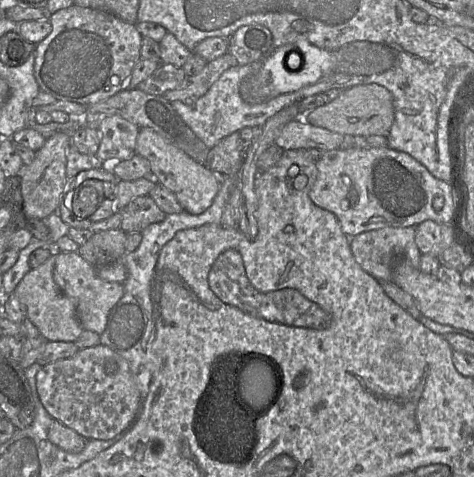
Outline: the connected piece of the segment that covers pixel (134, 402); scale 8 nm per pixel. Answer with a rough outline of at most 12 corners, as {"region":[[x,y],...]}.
{"region":[[102,344],[42,366],[39,399],[88,440],[140,413],[128,362]]}

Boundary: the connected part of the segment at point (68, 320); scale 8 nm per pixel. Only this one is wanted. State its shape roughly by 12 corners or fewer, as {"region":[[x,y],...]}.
{"region":[[57,251],[30,269],[13,294],[47,341],[84,330],[55,283]]}

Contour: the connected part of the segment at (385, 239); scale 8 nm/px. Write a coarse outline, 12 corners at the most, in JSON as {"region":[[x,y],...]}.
{"region":[[385,227],[349,237],[356,262],[379,282],[393,261],[420,268],[416,227]]}

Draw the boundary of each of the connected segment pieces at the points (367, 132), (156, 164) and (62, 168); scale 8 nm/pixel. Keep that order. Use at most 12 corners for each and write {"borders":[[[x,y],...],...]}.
{"borders":[[[376,83],[343,90],[302,118],[341,135],[387,136],[393,95]],[[148,127],[136,154],[151,177],[199,215],[221,178]],[[56,133],[23,166],[26,218],[58,212],[70,133]]]}

